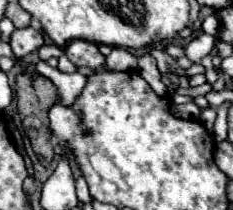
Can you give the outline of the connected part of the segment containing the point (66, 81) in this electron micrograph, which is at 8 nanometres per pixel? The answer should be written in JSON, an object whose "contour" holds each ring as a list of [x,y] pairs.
{"contour":[[[45,61],[37,63],[35,65],[35,71],[47,79],[51,79],[55,83],[55,87],[59,89],[59,97],[61,97],[61,103],[65,107],[71,107],[75,103],[75,99],[81,95],[83,87],[87,85],[87,75],[83,73],[59,73],[57,69],[49,67]]]}

